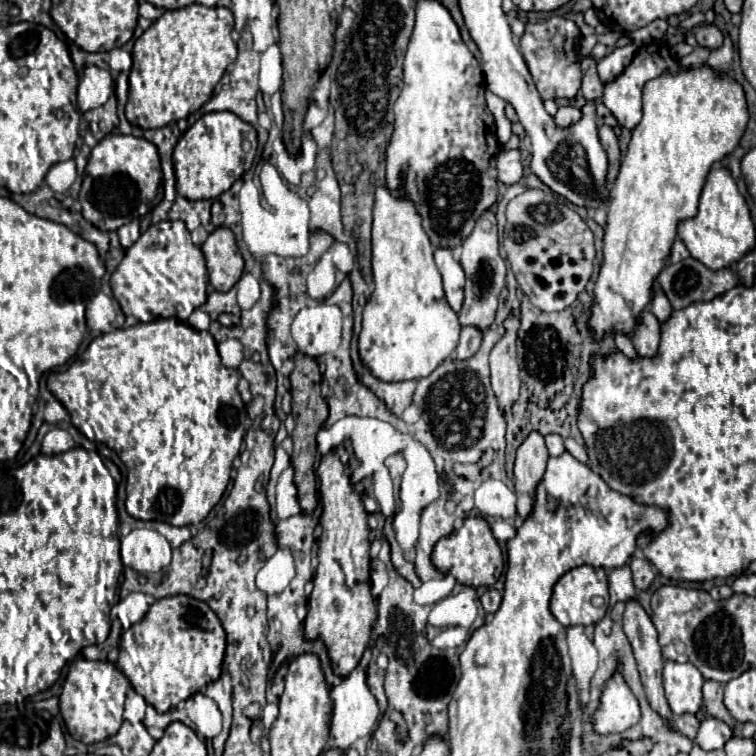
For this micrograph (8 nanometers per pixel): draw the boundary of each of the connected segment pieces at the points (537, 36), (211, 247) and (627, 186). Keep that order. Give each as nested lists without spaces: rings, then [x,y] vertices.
[[[553,16],[547,22],[527,24],[525,34],[519,38],[519,48],[529,66],[529,72],[539,88],[543,100],[547,98],[573,98],[581,88],[579,76],[579,42],[581,32],[573,20]]]
[[[217,228],[201,245],[205,254],[209,282],[217,292],[227,292],[239,280],[243,272],[243,258],[235,244],[235,236],[229,228]]]
[[[709,64],[679,70],[677,74],[665,72],[643,86],[643,118],[633,128],[627,154],[621,160],[621,170],[607,202],[607,228],[603,238],[605,260],[595,282],[595,306],[589,322],[595,336],[601,338],[605,332],[629,334],[633,330],[641,310],[651,302],[651,284],[665,266],[679,220],[695,216],[707,172],[717,160],[735,150],[747,120],[749,112],[741,84],[727,74],[719,74]]]

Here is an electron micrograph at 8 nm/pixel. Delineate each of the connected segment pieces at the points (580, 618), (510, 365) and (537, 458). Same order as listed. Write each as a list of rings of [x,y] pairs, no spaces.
[[[577,566],[569,572],[565,572],[555,588],[553,588],[553,596],[551,596],[551,612],[553,616],[563,624],[563,626],[589,626],[589,624],[595,624],[599,622],[605,614],[607,614],[607,602],[599,608],[595,608],[591,604],[591,598],[593,596],[603,596],[605,600],[609,598],[609,592],[607,592],[607,572],[605,568],[593,568],[593,566]]]
[[[509,314],[503,322],[505,334],[491,350],[491,384],[499,400],[499,408],[507,410],[519,396],[519,366],[515,358],[515,338],[519,330],[519,316]]]
[[[531,432],[521,446],[517,448],[515,458],[515,494],[517,494],[517,514],[521,518],[527,518],[527,512],[531,512],[531,504],[535,502],[535,484],[539,484],[539,476],[543,476],[543,468],[547,466],[547,448],[545,440],[539,432]]]

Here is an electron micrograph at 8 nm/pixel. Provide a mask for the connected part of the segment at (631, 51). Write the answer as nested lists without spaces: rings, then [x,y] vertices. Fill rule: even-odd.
[[[629,44],[625,48],[615,48],[611,54],[607,54],[599,64],[597,64],[597,72],[603,84],[615,80],[615,76],[619,76],[619,72],[623,72],[625,68],[625,56],[627,56],[627,64],[633,60],[637,52],[635,44]]]

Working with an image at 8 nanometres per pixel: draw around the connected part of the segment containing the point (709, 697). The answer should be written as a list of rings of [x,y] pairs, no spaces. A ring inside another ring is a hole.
[[[707,680],[703,684],[703,700],[705,700],[705,708],[707,712],[717,718],[717,720],[723,720],[725,724],[729,724],[731,728],[735,726],[735,720],[731,718],[731,714],[727,712],[725,704],[723,704],[723,684],[719,682],[713,682],[713,680]]]

